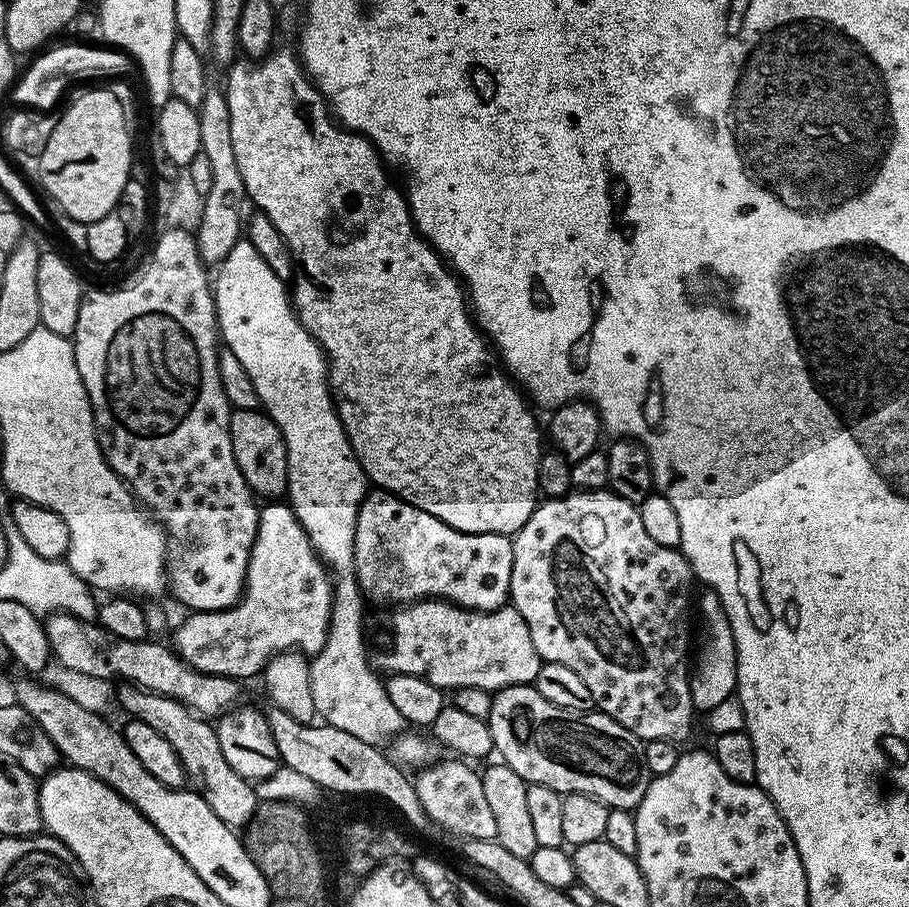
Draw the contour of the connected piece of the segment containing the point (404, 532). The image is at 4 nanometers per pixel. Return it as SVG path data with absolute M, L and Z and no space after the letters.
M372 490L360 503L354 530L354 570L356 571L356 580L360 584L360 591L369 601L377 600L380 604L403 606L425 598L443 598L451 604L459 604L462 608L473 608L475 612L492 612L495 608L503 608L509 603L513 562L512 541L502 534L474 534L451 528L446 522L434 518L434 514L426 514L426 510L418 510L418 506L410 506L410 502L398 498L393 492Z

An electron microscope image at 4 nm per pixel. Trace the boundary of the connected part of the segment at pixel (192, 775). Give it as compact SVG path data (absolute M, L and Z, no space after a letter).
M127 682L121 683L117 688L120 689L116 696L120 699L121 706L129 712L127 715L146 722L146 726L154 726L154 730L158 730L158 734L162 734L162 738L166 738L166 742L174 746L191 787L199 792L210 810L214 810L214 814L218 814L218 818L222 818L222 822L226 822L229 828L243 829L256 812L256 789L238 774L238 770L234 770L234 766L230 766L230 762L226 762L222 746L218 746L216 728L208 725L211 723L207 719L201 718L174 698L146 692L143 688Z

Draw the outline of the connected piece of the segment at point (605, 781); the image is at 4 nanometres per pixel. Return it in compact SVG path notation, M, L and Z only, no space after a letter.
M531 684L506 686L492 693L490 714L488 715L490 738L493 749L500 752L499 759L514 770L527 782L538 786L550 786L550 790L567 794L577 792L593 796L608 805L609 809L626 808L635 810L642 802L642 794L646 794L650 773L644 764L641 741L637 740L626 726L614 722L606 713L593 710L579 712L562 706L554 706L554 702L546 702L542 694Z

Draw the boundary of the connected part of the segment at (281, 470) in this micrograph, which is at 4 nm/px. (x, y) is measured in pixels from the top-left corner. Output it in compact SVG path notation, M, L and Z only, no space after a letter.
M238 408L230 418L230 434L238 470L242 470L242 478L246 478L253 493L260 498L280 498L288 491L286 436L280 433L280 428L281 425L260 408Z

